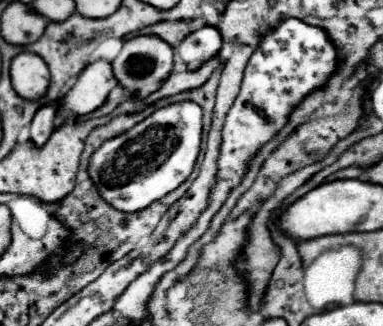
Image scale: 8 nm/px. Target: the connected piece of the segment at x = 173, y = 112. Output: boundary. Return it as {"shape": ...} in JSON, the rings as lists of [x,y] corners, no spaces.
{"shape":[[[195,102],[155,110],[129,132],[115,136],[89,158],[89,178],[107,204],[119,212],[139,212],[187,180],[201,148],[201,108]]]}

